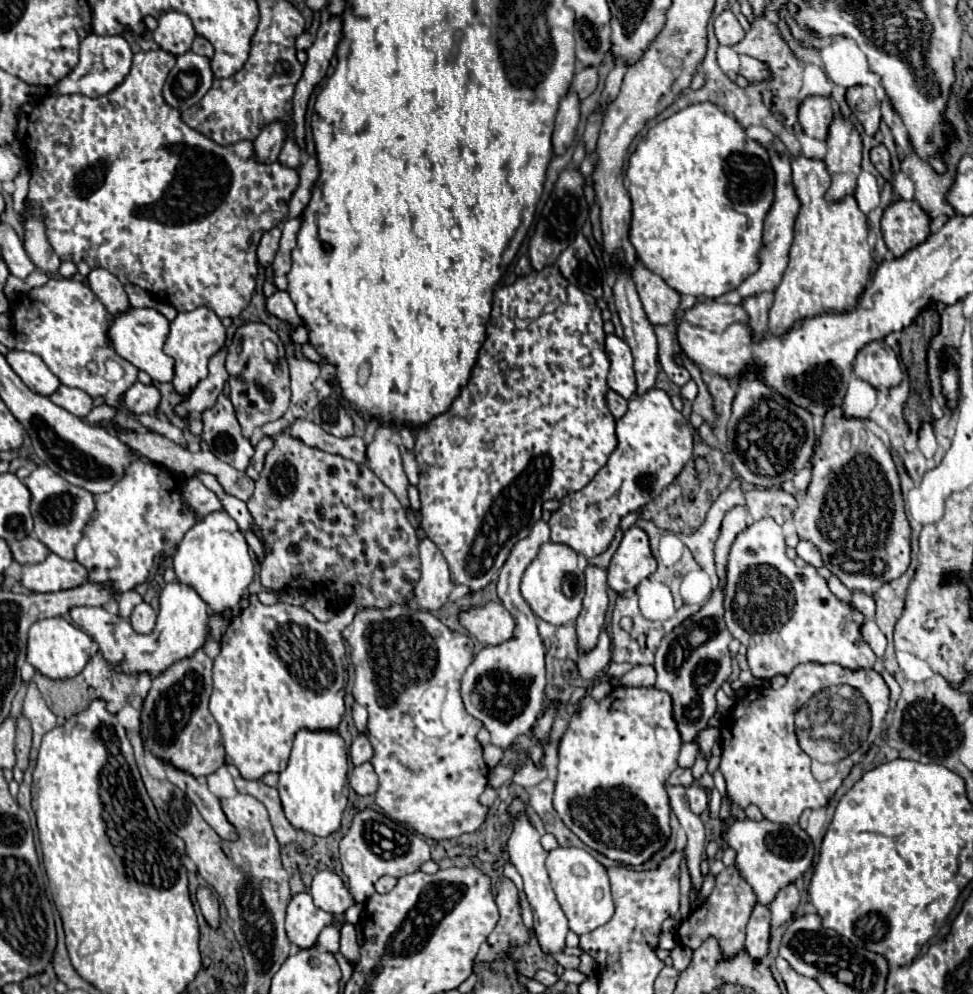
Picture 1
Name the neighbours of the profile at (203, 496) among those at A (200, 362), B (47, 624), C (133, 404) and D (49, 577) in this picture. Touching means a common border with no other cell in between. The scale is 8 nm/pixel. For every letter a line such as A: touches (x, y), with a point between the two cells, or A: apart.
A: apart
B: apart
C: apart
D: apart

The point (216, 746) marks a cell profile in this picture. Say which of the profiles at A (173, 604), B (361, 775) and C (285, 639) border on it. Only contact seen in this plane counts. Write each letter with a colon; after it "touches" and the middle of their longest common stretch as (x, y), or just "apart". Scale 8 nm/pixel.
A: touches (178, 662)
B: apart
C: touches (212, 714)

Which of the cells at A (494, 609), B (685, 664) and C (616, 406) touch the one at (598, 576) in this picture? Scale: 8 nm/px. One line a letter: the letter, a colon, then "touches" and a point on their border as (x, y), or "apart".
A: apart
B: apart
C: apart

